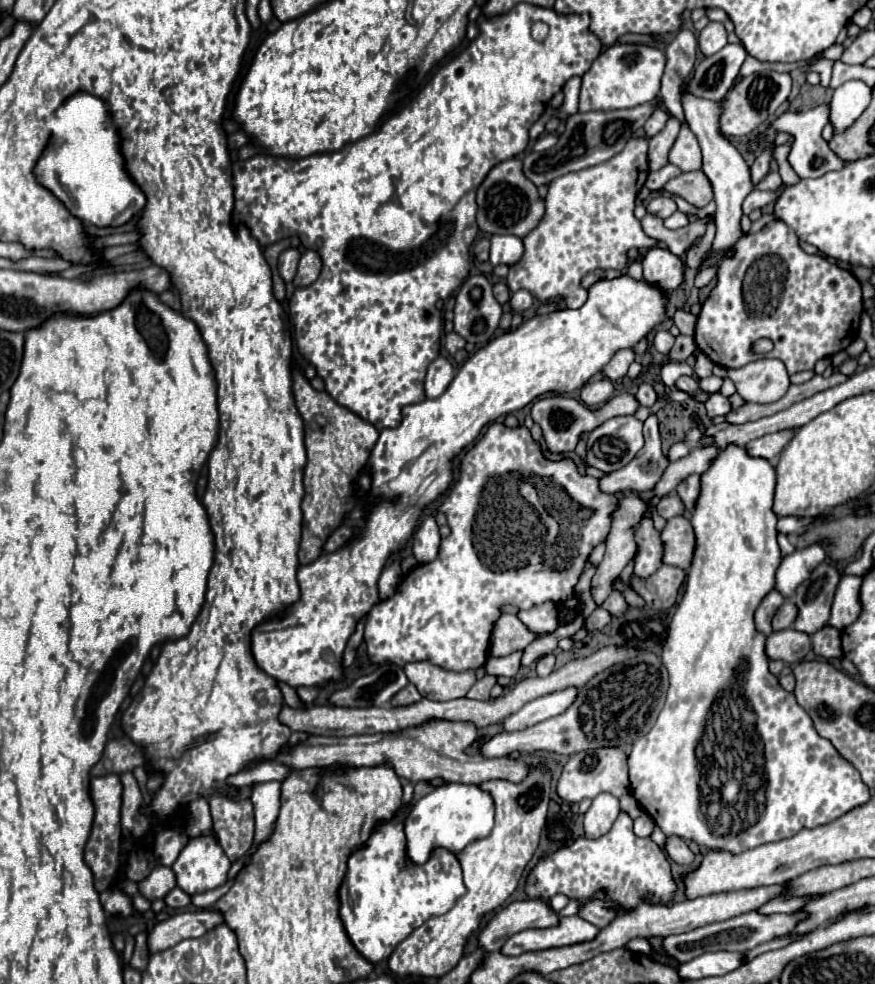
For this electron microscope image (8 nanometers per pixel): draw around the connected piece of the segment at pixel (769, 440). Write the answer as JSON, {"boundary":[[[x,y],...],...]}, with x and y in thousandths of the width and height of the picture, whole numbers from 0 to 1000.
{"boundary":[[[899,435],[899,437],[877,441],[872,445],[863,445],[851,455],[856,457],[858,463],[870,463],[870,465],[877,465],[879,470],[886,470],[886,465],[904,449],[904,445],[906,445],[906,437]]]}

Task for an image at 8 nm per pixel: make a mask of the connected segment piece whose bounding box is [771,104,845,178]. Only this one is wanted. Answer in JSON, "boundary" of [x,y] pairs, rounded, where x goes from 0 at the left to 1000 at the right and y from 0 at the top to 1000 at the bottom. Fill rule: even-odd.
{"boundary":[[[945,106],[931,108],[929,112],[915,114],[915,116],[897,112],[895,116],[890,116],[881,124],[881,130],[886,130],[888,134],[902,134],[902,136],[906,136],[911,140],[911,152],[906,152],[902,157],[902,165],[904,165],[904,169],[911,175],[913,181],[936,181],[936,179],[941,179],[941,177],[945,177],[950,173],[961,173],[966,169],[966,165],[938,140],[938,132],[941,132],[941,128],[945,124],[947,124],[947,120],[945,120]]]}

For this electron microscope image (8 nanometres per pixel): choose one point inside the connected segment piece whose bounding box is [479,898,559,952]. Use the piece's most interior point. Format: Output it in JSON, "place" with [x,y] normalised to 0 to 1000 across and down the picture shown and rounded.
{"place":[592,931]}

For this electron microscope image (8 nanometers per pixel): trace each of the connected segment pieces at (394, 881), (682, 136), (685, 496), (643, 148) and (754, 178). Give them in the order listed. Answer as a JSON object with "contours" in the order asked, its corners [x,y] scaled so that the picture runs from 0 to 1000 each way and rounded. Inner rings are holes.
{"contours":[[[[454,827],[449,833],[429,841],[417,862],[401,868],[399,884],[387,904],[387,929],[403,961],[429,980],[442,976],[451,961],[493,931],[513,927],[529,909],[527,880],[515,866],[502,862],[483,880],[474,880],[465,874],[461,831]]],[[[787,128],[778,130],[778,134],[765,154],[765,165],[776,169],[778,175],[801,173],[801,150],[799,150],[794,136],[787,132]]],[[[799,482],[785,484],[781,490],[776,490],[776,494],[771,496],[771,500],[778,504],[778,508],[783,510],[785,518],[790,520],[792,514],[794,514],[794,508],[799,504]]],[[[721,140],[712,154],[698,163],[634,181],[623,201],[623,222],[598,242],[600,258],[582,272],[582,295],[600,293],[616,307],[639,303],[648,313],[659,315],[671,305],[671,293],[664,291],[669,278],[698,272],[714,274],[721,252],[742,254],[751,250],[753,246],[742,242],[723,220],[726,201],[739,183],[739,173],[739,142]]],[[[877,150],[877,152],[872,152],[872,154],[863,161],[863,165],[861,165],[861,169],[858,169],[858,185],[861,185],[861,189],[865,189],[865,187],[870,185],[870,181],[879,175],[881,152],[883,152],[883,150]]]]}

